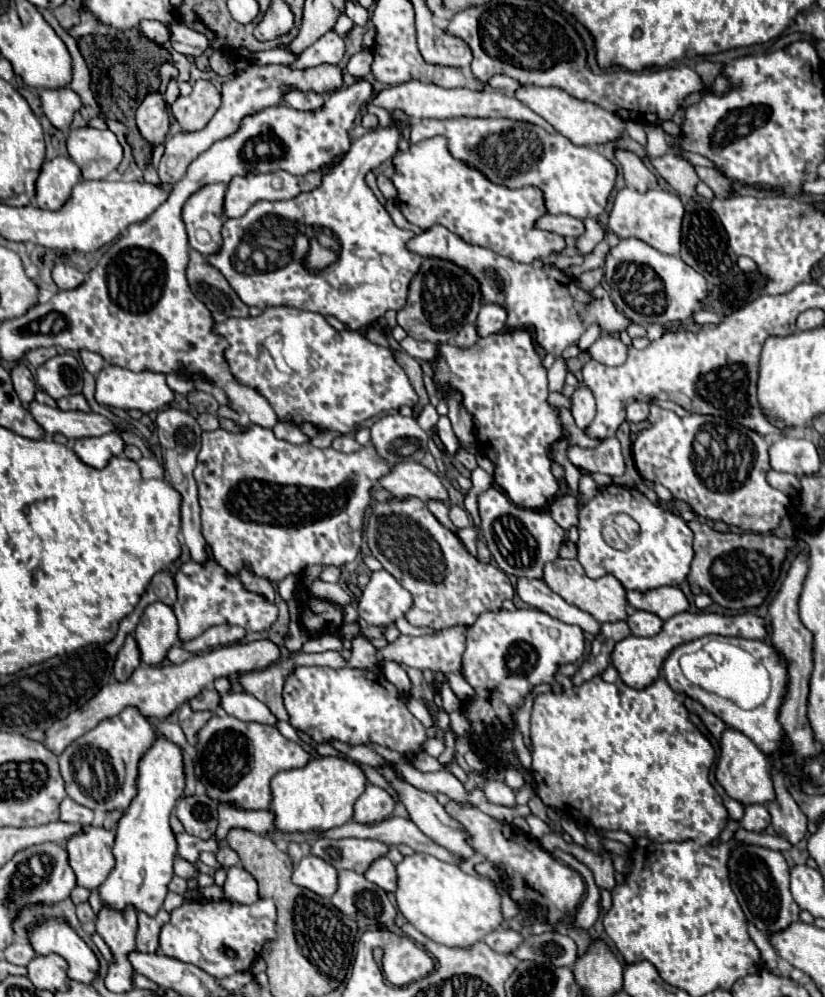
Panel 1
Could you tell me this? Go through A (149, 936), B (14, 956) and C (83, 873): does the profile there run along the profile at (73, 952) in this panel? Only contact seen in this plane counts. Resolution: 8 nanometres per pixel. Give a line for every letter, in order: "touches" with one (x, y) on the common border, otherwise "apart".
A: apart
B: touches (32, 946)
C: apart

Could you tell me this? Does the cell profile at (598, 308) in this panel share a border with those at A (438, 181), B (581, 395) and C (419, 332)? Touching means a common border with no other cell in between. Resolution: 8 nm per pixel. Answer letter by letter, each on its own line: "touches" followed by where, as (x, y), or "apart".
A: touches (482, 246)
B: apart
C: touches (462, 269)

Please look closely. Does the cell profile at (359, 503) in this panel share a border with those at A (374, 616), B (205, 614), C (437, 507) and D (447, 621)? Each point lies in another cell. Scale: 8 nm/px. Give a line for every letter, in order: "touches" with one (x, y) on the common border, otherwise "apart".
A: apart
B: touches (218, 562)
C: apart
D: touches (363, 528)

